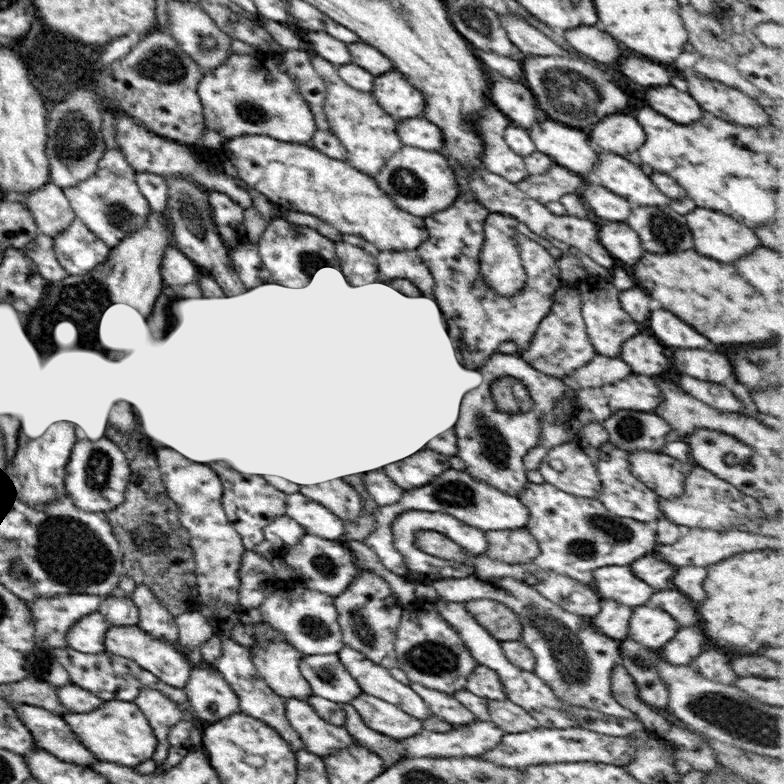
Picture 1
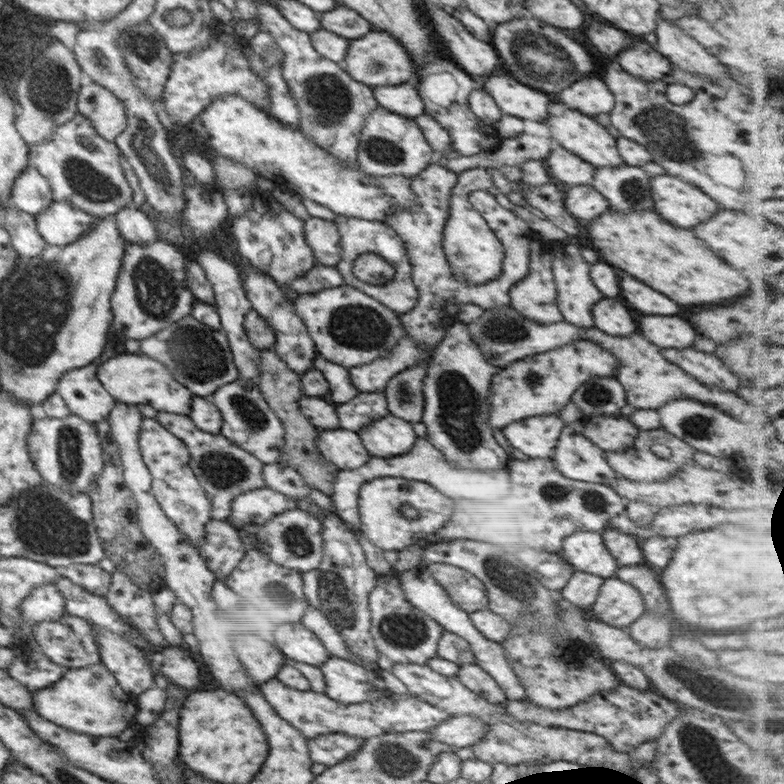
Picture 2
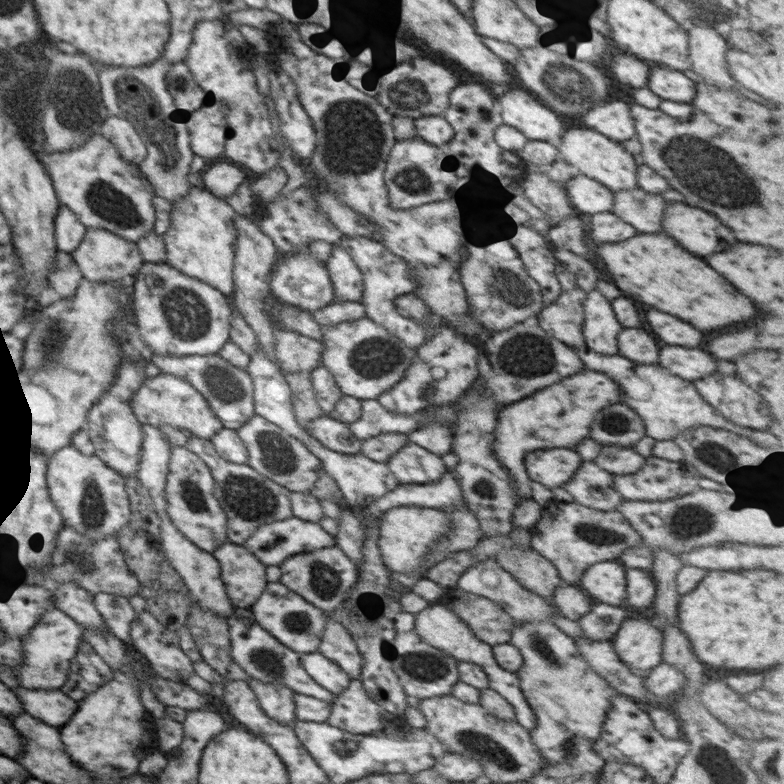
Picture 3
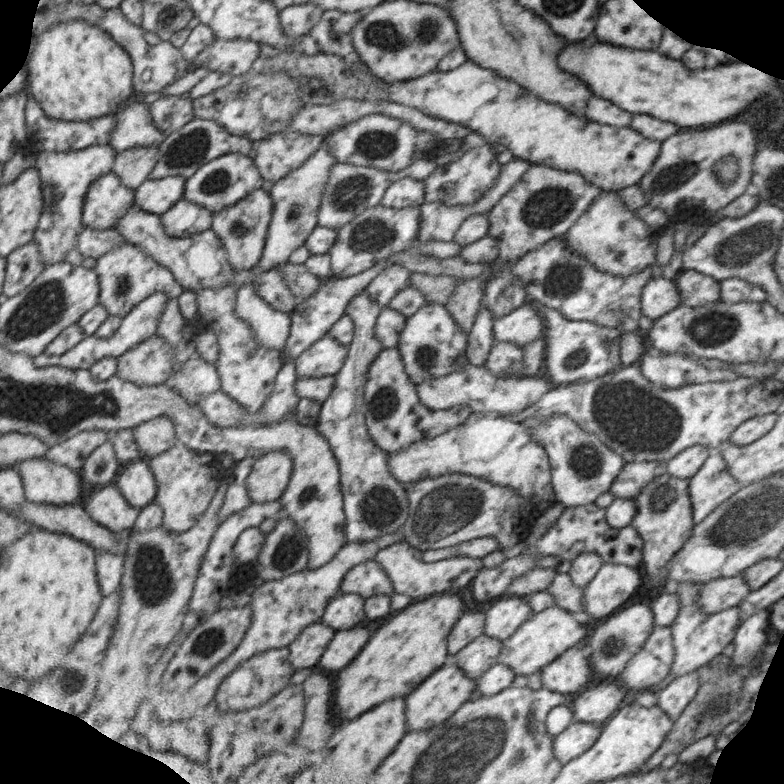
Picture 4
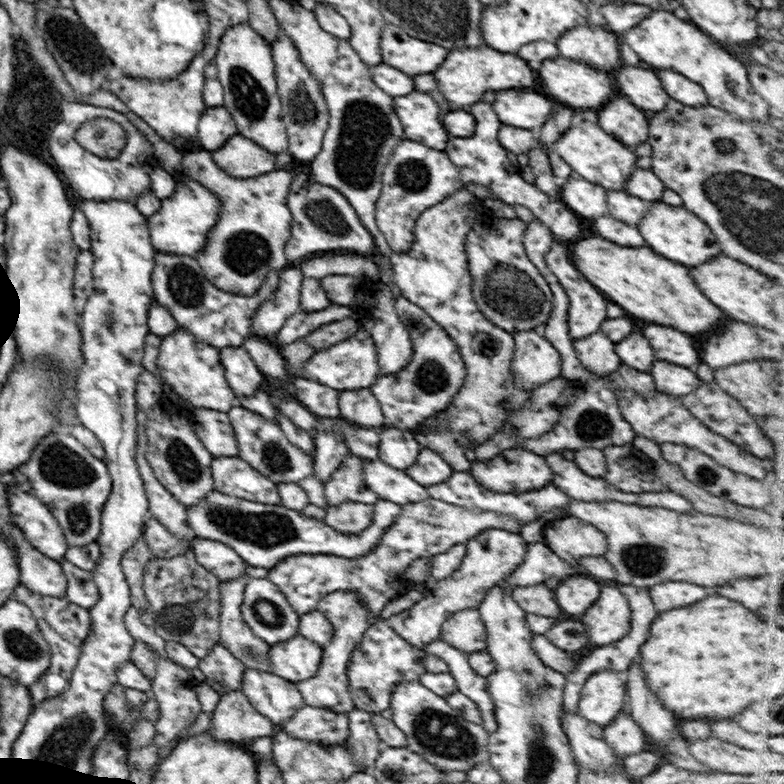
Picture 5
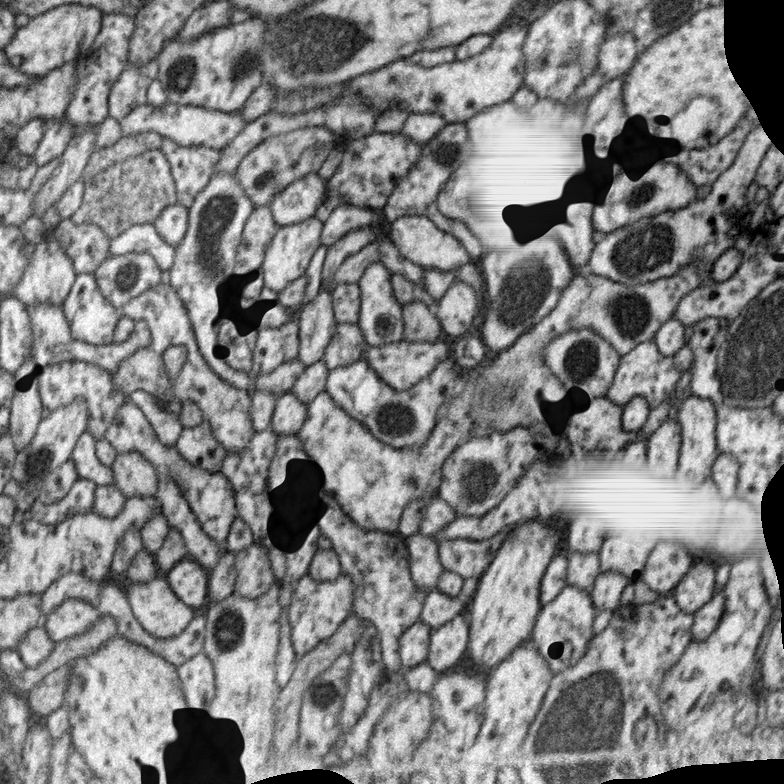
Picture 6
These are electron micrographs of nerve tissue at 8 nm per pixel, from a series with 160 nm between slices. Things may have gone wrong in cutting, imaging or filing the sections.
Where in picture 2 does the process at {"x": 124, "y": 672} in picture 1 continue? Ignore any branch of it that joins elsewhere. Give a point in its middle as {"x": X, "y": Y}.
{"x": 69, "y": 643}

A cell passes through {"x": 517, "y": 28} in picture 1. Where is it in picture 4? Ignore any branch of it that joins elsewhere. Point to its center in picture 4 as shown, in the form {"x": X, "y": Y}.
{"x": 720, "y": 595}

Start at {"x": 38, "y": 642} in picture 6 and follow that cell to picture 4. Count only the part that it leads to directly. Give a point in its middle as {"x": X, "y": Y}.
{"x": 5, "y": 485}

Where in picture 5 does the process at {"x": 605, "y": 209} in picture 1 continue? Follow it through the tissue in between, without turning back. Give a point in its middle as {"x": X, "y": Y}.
{"x": 588, "y": 200}

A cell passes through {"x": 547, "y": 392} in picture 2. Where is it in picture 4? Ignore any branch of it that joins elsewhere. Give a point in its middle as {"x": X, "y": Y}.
{"x": 50, "y": 404}

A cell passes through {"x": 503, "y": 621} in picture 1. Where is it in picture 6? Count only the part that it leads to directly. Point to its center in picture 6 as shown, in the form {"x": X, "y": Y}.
{"x": 135, "y": 477}

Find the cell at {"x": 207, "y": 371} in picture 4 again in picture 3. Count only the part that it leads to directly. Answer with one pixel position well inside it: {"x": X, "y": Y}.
{"x": 489, "y": 580}

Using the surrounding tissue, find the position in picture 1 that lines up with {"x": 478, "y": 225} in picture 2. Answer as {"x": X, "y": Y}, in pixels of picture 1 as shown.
{"x": 506, "y": 256}

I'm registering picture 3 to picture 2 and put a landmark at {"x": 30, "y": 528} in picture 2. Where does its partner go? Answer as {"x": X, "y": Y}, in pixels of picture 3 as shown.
{"x": 56, "y": 557}

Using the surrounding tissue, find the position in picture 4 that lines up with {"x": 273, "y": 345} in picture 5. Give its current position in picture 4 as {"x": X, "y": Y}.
{"x": 473, "y": 268}

